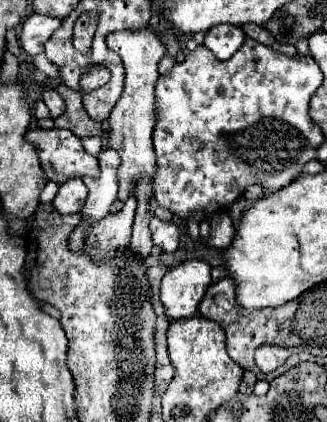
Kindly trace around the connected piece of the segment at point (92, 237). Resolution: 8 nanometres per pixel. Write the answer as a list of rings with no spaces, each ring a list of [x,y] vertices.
[[[131,194],[119,212],[109,212],[97,222],[97,226],[85,226],[85,222],[79,222],[71,232],[71,246],[77,248],[85,244],[85,250],[95,260],[105,260],[107,256],[117,254],[121,248],[129,246],[135,210],[137,200]]]

